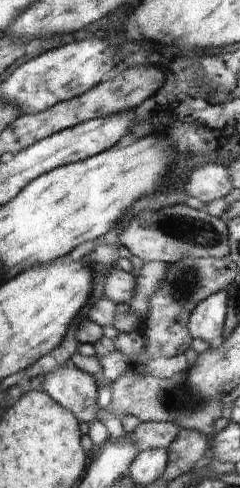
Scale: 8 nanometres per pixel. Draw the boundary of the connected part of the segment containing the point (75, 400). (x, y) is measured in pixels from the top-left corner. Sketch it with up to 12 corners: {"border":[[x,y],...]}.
{"border":[[68,363],[43,389],[79,421],[96,418],[96,381]]}

